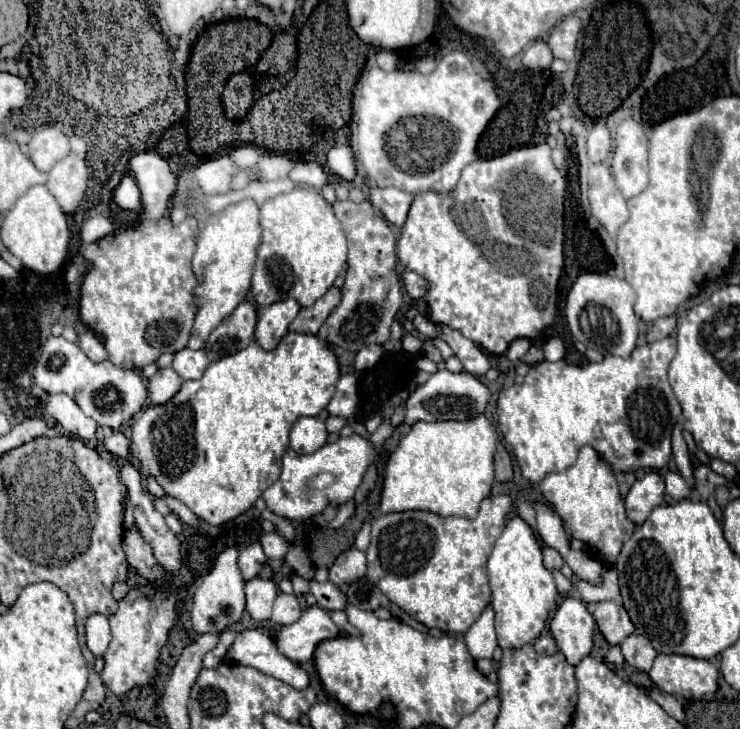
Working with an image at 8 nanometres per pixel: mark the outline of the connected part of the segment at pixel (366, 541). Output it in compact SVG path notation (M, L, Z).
M364 522L364 526L362 526L362 530L358 532L355 539L354 546L358 550L366 550L370 544L371 540L371 524L370 522Z

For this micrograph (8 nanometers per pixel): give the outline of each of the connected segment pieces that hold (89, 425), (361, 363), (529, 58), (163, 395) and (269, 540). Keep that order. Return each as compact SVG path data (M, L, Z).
M66 394L48 396L46 410L72 436L80 436L82 440L90 440L96 434L98 424L92 418L88 418L80 410L80 406Z
M364 346L358 354L356 354L356 370L364 370L364 368L372 368L384 354L382 346Z
M538 40L538 42L534 42L532 46L526 48L526 52L522 56L522 64L528 70L546 70L546 68L550 68L552 58L554 56L552 56L548 44L544 40Z
M162 368L148 380L148 398L154 406L164 404L180 390L180 386L182 378L172 368Z
M264 534L260 538L260 542L264 548L264 554L268 558L274 558L274 560L282 560L290 548L290 542L280 534Z

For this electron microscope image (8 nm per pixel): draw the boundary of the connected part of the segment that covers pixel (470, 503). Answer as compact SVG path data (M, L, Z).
M480 414L478 418L456 422L416 422L390 454L380 500L382 514L424 510L440 516L474 518L478 506L490 496L494 484L496 428Z

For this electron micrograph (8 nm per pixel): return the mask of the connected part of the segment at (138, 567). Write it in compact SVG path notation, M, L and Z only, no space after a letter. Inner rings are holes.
M132 528L124 534L124 552L128 558L128 564L148 582L162 580L166 576L164 568L158 568L158 562L152 554L152 548L144 542L138 528Z

